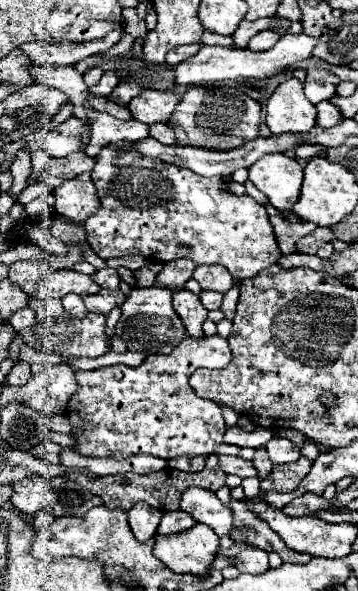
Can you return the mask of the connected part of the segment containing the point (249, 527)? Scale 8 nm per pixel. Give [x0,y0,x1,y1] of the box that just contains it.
[226,500,310,564]

